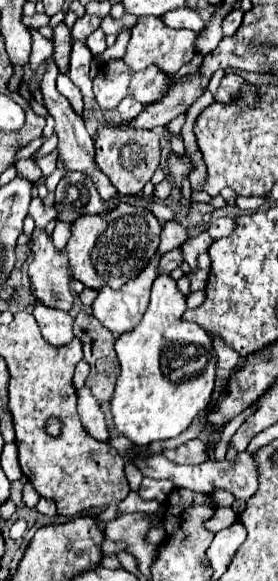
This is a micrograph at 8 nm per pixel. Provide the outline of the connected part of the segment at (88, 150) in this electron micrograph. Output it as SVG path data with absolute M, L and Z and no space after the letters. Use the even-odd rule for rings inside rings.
M52 59L46 61L46 75L44 75L44 81L42 81L42 95L44 95L44 105L48 109L48 113L54 117L56 121L56 133L58 133L58 153L60 153L60 163L68 169L68 171L82 171L86 173L92 181L94 181L94 186L98 189L98 193L102 199L108 199L112 195L116 195L116 189L112 187L110 179L96 167L94 163L94 141L92 137L88 135L88 131L84 129L84 121L82 117L78 117L74 113L74 109L70 107L68 99L64 95L60 95L56 91L56 77L58 77L58 67ZM106 187L106 189L104 189ZM104 193L104 195L102 195Z

